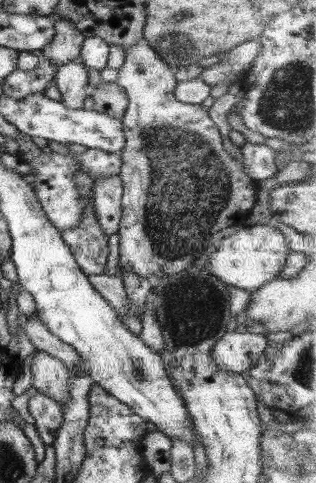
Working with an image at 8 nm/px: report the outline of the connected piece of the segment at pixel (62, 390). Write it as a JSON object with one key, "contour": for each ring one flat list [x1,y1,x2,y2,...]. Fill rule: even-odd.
{"contour":[[36,350,30,371,32,385,37,391,60,402,62,411,66,411,66,400,70,398,70,375,66,364,44,351]]}

